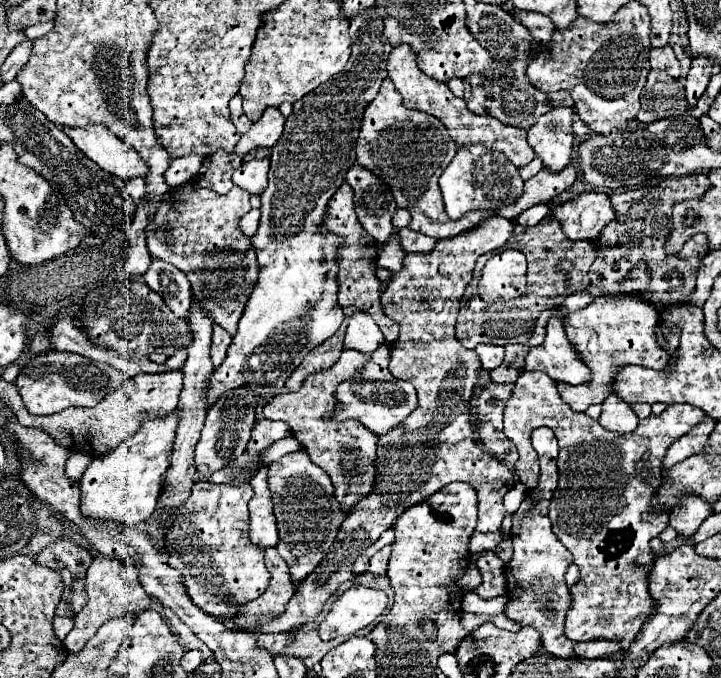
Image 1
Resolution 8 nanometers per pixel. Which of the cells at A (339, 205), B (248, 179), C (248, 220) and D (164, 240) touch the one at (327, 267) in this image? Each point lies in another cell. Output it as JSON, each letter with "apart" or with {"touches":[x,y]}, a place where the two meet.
{"A":{"touches":[337,249]},"B":{"touches":[267,175]},"C":{"touches":[258,223]},"D":{"touches":[254,284]}}

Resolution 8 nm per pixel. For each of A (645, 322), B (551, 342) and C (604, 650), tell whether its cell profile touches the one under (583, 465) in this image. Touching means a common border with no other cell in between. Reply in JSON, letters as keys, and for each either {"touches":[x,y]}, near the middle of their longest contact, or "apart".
{"A":{"touches":[566,401]},"B":{"touches":[543,372]},"C":{"touches":[606,639]}}

